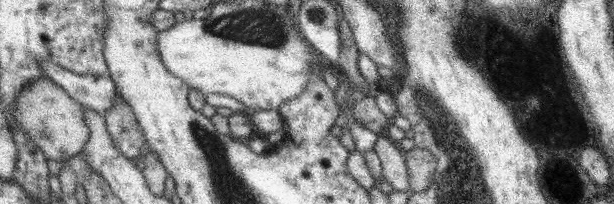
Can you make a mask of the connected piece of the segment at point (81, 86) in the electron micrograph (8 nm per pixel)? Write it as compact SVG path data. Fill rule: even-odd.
M49 60L40 63L46 77L61 86L72 100L81 107L90 108L105 117L108 110L122 100L117 92L116 83L110 74L78 74Z

